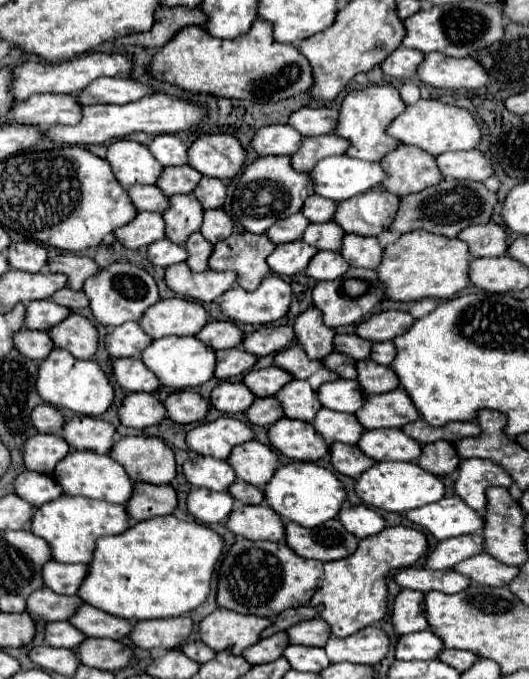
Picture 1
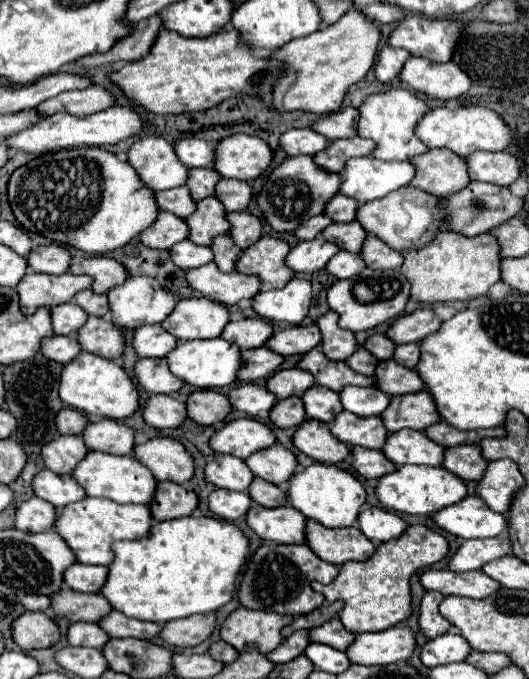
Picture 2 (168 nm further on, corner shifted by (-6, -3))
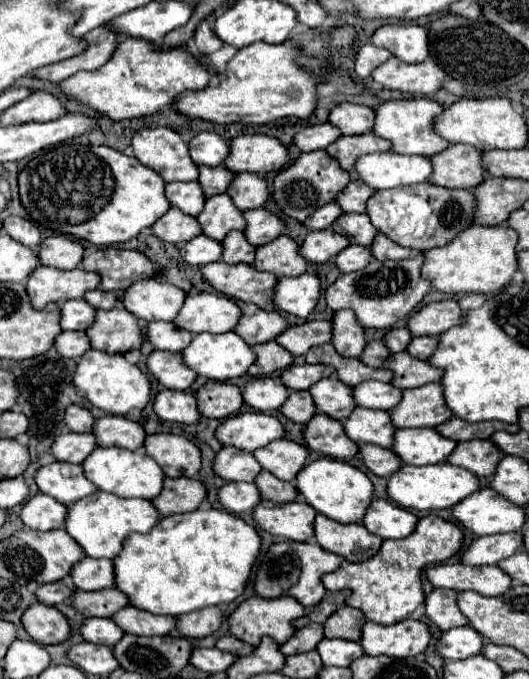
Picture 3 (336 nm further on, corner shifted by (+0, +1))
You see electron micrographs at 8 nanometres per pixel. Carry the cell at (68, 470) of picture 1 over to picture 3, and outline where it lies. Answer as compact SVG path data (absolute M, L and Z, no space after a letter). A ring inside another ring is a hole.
M95 448L81 466L85 470L85 478L91 480L99 490L121 496L121 498L153 500L153 496L161 492L161 484L165 478L159 464L151 460L143 450L131 452L123 448Z

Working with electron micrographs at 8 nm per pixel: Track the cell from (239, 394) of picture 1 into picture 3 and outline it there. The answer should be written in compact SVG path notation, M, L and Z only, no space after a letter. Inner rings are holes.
M259 376L251 378L241 394L247 406L251 406L253 410L267 412L267 410L277 410L287 400L289 390L269 376Z

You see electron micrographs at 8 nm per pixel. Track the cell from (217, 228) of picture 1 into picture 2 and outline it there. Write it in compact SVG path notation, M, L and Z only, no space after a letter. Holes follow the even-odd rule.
M231 212L227 218L231 222L229 234L239 248L249 248L263 236L263 224L257 216L249 212Z

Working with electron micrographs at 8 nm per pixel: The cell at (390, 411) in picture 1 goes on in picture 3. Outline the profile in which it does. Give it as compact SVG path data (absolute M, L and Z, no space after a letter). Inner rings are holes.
M425 384L419 388L403 390L397 408L389 410L395 428L421 428L437 426L453 416L445 406L441 384Z

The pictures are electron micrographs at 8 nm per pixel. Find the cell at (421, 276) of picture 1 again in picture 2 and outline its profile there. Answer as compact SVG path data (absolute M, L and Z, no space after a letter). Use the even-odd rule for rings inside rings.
M439 232L435 240L427 248L411 250L405 254L405 262L401 272L411 280L411 298L417 302L449 302L449 300L471 300L479 296L487 296L489 288L501 280L501 246L493 234L479 234L479 236L463 236L459 232Z

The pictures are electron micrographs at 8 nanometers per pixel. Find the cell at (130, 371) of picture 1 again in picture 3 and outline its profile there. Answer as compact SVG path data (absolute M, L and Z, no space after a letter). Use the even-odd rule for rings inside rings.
M153 350L147 358L147 368L163 388L185 390L197 378L197 374L181 362L181 354Z

